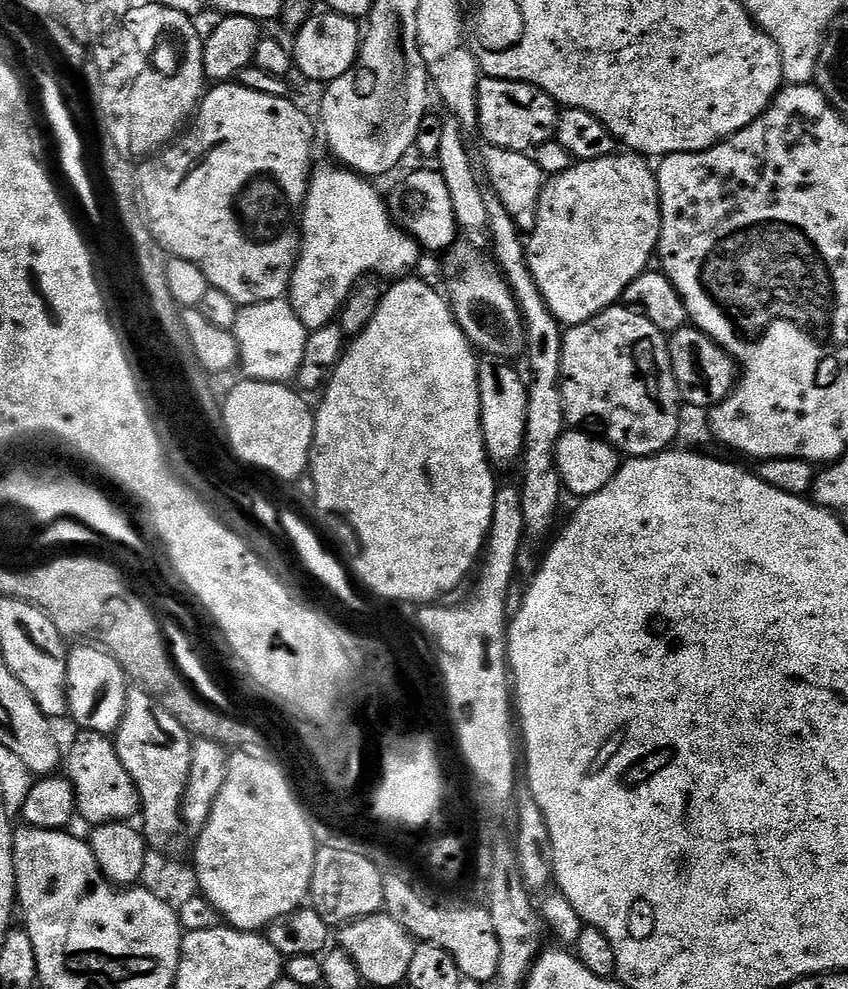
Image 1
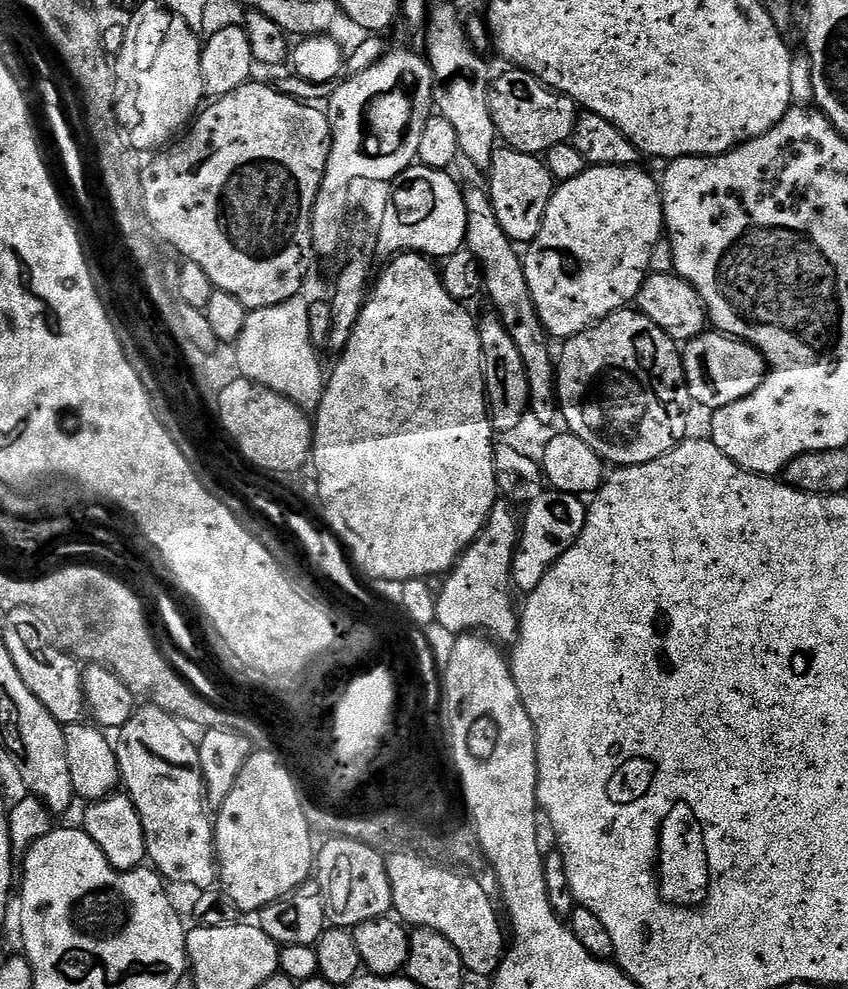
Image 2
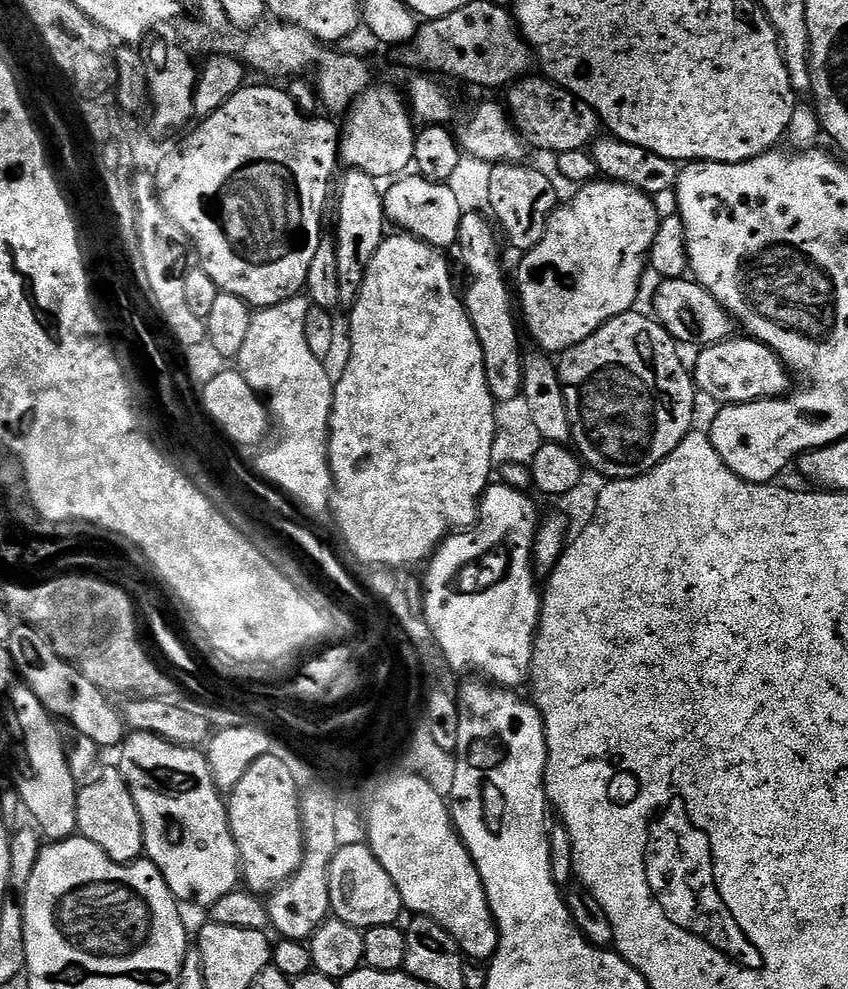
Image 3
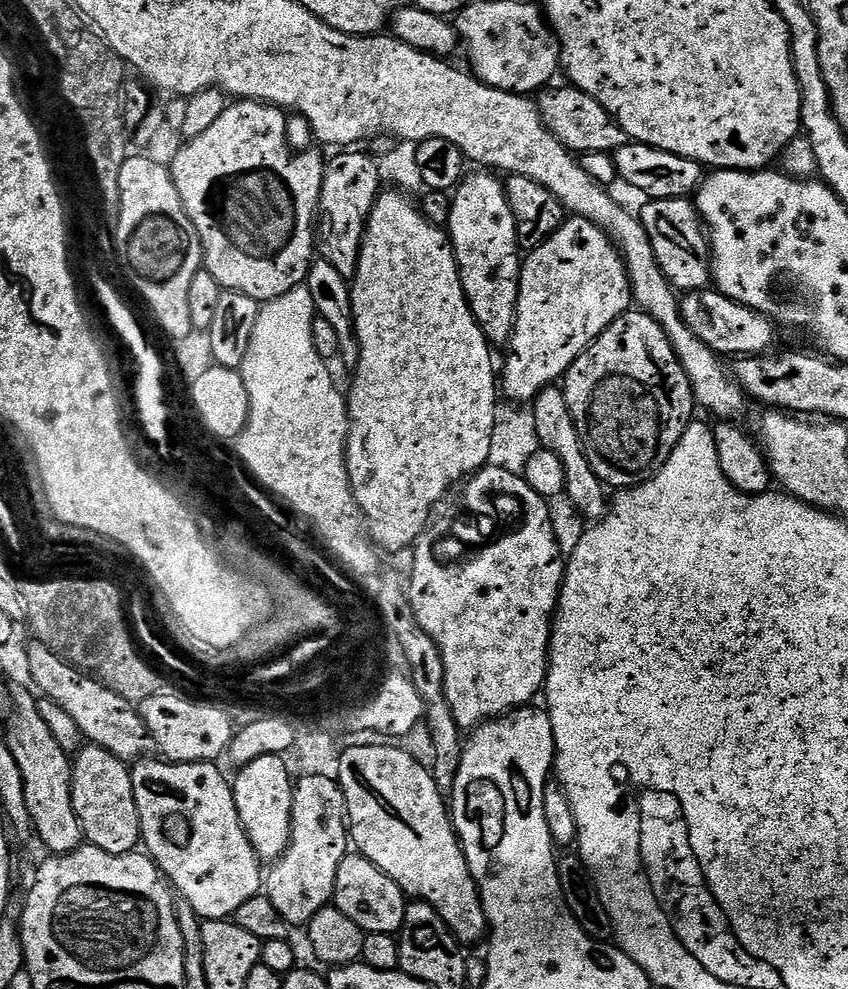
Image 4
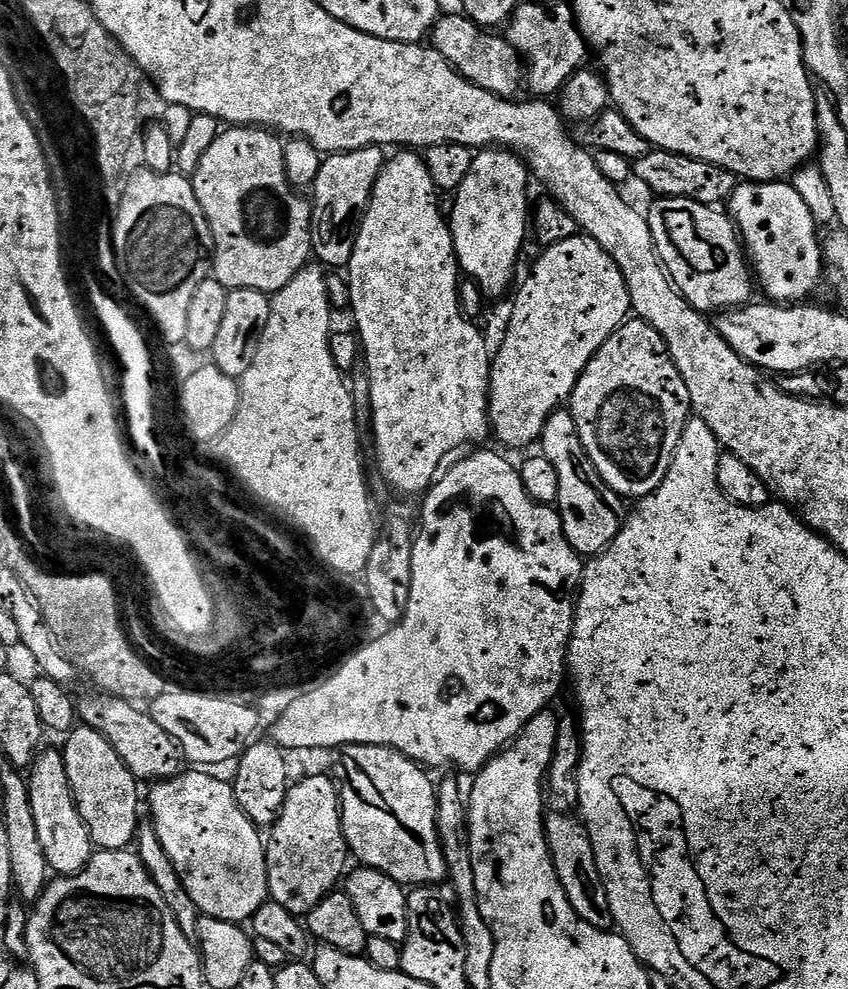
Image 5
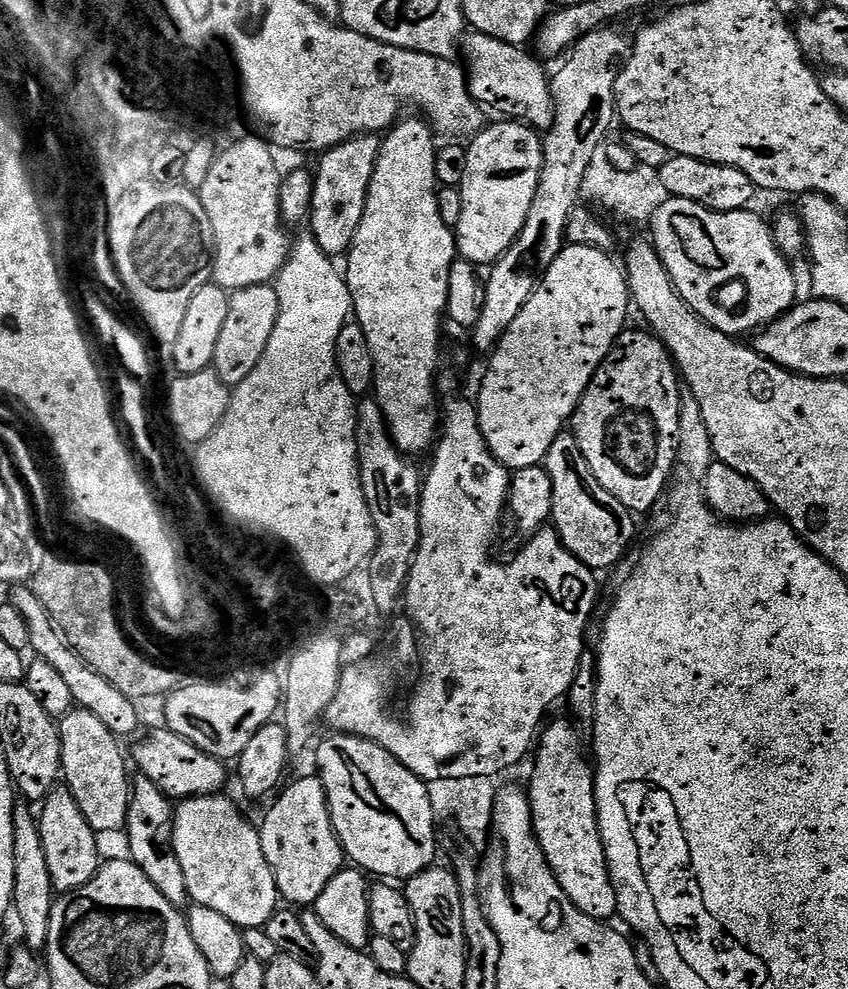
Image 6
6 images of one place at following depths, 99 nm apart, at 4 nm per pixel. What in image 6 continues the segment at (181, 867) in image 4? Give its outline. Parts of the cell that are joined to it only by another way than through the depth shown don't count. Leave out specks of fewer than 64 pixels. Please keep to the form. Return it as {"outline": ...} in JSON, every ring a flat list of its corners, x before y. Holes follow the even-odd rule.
{"outline":[[224,794,210,796,189,796,175,805,172,818,172,837,174,838,174,854,178,854,178,862,182,865,182,874,186,878,188,899,193,905,210,910,218,910,218,914,230,918,241,930,246,928,263,928,268,919,278,910,281,903,280,891,276,888,274,874,262,854,260,829,251,824,240,813,240,808]]}

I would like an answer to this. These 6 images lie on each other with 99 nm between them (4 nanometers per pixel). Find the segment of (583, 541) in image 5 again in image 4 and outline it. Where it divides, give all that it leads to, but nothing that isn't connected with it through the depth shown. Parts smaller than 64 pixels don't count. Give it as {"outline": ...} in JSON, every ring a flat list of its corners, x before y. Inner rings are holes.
{"outline":[[553,386,543,388,531,401,530,411,534,418,535,429,538,434,538,442,541,449,552,452,562,462,566,474,566,497,573,504,585,521,595,522,604,518,610,503,609,497,604,497,606,485,596,476,596,472,590,466,588,456,580,441,578,430,574,426,574,418,570,414,570,406,566,406,563,387]]}

